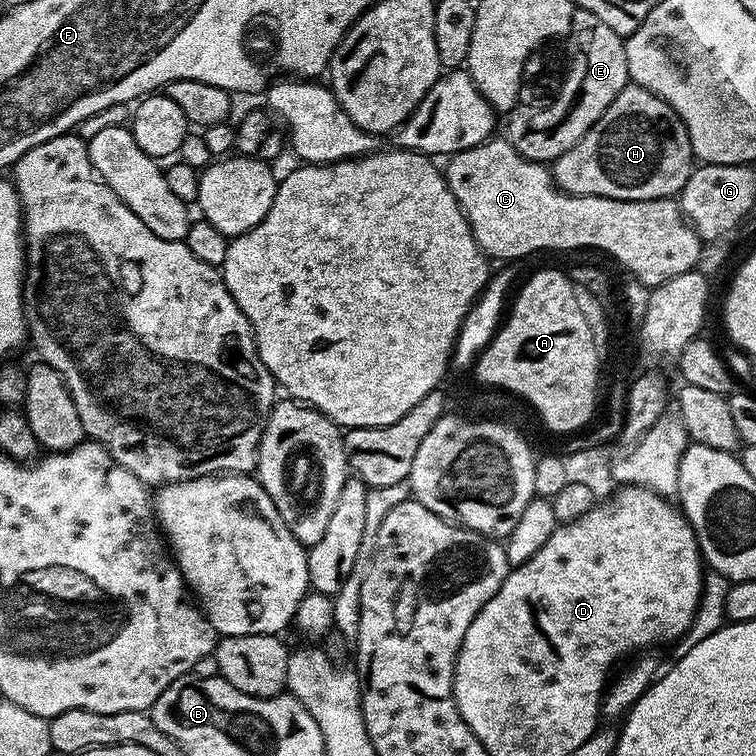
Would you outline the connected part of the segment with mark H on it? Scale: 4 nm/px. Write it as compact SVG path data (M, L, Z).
M631 82L581 140L550 164L552 179L560 191L615 200L675 197L686 186L693 169L690 136L682 118L662 98Z

